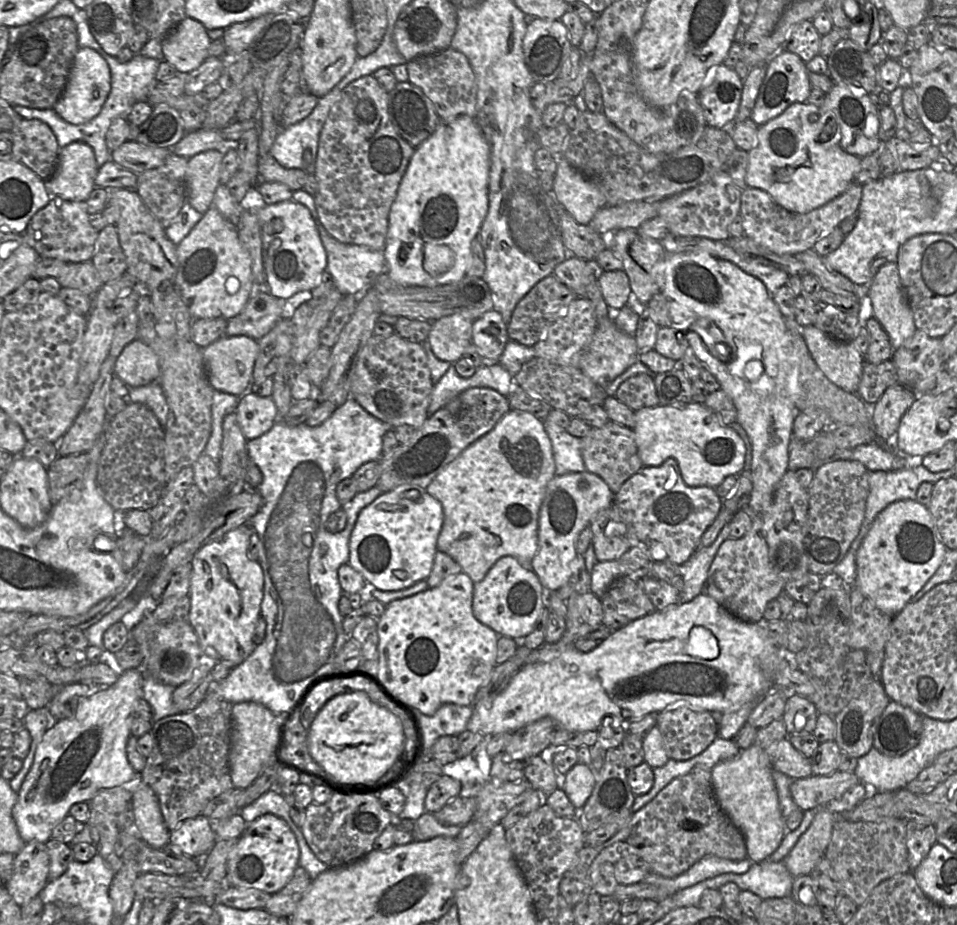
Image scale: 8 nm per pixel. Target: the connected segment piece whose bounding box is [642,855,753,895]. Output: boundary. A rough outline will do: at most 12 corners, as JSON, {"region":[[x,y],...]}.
{"region":[[708,855],[675,878],[648,873],[642,882],[672,895],[721,874],[744,874],[748,858]]}

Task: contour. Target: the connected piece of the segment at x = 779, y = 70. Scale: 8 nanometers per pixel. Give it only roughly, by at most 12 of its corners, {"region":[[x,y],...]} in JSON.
{"region":[[781,49],[750,119],[760,127],[811,91],[806,63]]}

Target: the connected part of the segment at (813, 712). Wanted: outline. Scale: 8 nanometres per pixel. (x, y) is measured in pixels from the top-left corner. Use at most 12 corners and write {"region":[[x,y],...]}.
{"region":[[788,694],[781,719],[788,735],[812,734],[818,711]]}

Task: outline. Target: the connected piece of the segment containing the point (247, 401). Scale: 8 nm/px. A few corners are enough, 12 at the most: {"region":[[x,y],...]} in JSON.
{"region":[[240,397],[237,420],[247,440],[268,432],[280,420],[270,397]]}

